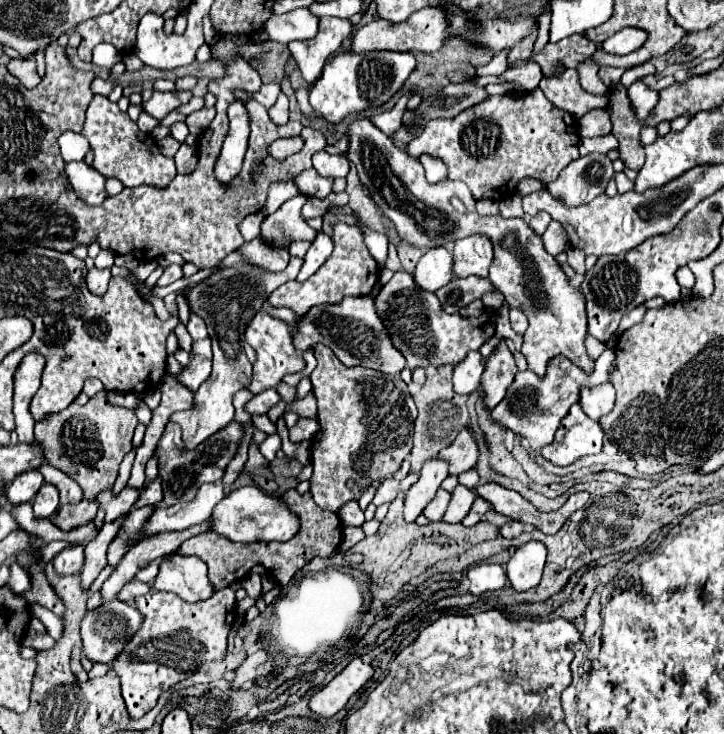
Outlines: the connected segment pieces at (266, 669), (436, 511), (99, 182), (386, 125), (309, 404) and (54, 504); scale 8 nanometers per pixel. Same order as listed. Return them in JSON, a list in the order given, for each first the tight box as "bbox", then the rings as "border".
[{"bbox":[230,650,274,690],"border":[[[258,650],[254,654],[250,654],[234,672],[234,680],[230,682],[230,686],[234,690],[238,688],[246,688],[250,684],[254,684],[254,680],[258,680],[260,676],[268,676],[272,672],[272,664],[274,664],[274,656],[270,656],[268,652],[264,650]]]},{"bbox":[424,488,450,522],"border":[[[438,488],[436,496],[428,502],[428,506],[424,508],[424,516],[430,520],[430,522],[438,522],[440,516],[444,516],[444,508],[448,508],[448,502],[450,502],[450,492]]]},{"bbox":[64,162,106,204],"border":[[[66,162],[64,172],[80,200],[84,200],[86,204],[102,204],[104,202],[106,178],[100,176],[100,172],[96,172],[86,162]]]},{"bbox":[370,96,408,134],"border":[[[402,96],[392,110],[386,110],[386,112],[380,112],[380,114],[374,114],[370,116],[370,122],[380,128],[384,134],[392,134],[396,130],[396,124],[400,124],[400,114],[404,114],[406,110],[406,102],[408,102],[408,96]]]},{"bbox":[284,389,317,418],"border":[[[313,389],[301,400],[294,402],[290,407],[286,407],[284,413],[295,412],[301,418],[317,417],[317,402]]]},{"bbox":[32,484,58,518],"border":[[[44,484],[32,502],[32,510],[36,518],[52,518],[58,510],[58,490]]]}]

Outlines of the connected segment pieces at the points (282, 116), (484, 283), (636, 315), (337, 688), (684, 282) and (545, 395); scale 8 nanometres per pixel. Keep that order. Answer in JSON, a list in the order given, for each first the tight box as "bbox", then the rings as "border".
[{"bbox":[270,92,288,124],"border":[[[280,92],[276,104],[270,108],[270,118],[276,124],[286,124],[288,122],[288,98]]]},{"bbox":[434,276,494,314],"border":[[[468,276],[464,280],[460,280],[460,278],[450,280],[446,286],[442,286],[440,290],[436,290],[434,294],[438,296],[442,310],[448,312],[448,314],[454,314],[462,306],[468,306],[470,302],[482,298],[482,294],[492,292],[492,290],[494,290],[494,286],[490,284],[488,278]]]},{"bbox":[617,304,646,335],"border":[[[640,304],[638,308],[632,308],[622,320],[620,320],[620,326],[618,326],[617,335],[622,334],[628,326],[632,326],[632,324],[638,324],[640,320],[642,320],[642,316],[644,316],[644,312],[646,312],[646,308]]]},{"bbox":[308,658,374,718],"border":[[[354,658],[332,682],[328,682],[310,698],[308,708],[322,718],[334,716],[346,706],[352,694],[356,694],[372,678],[372,674],[374,670],[370,664],[364,664],[360,658]]]},{"bbox":[676,266,694,290],"border":[[[688,266],[678,268],[676,278],[678,278],[678,284],[680,284],[682,288],[688,288],[688,290],[692,290],[692,288],[694,288],[694,274],[690,272],[690,268],[688,268]]]},{"bbox":[490,348,616,450],"border":[[[614,348],[604,350],[602,356],[595,360],[592,376],[584,376],[580,368],[576,368],[570,360],[564,360],[564,358],[552,360],[552,364],[548,364],[544,378],[536,376],[530,370],[518,372],[514,382],[506,390],[506,398],[490,412],[492,420],[498,422],[502,428],[510,430],[516,438],[528,440],[532,450],[540,450],[542,446],[554,440],[554,432],[560,426],[562,418],[568,414],[570,406],[578,402],[580,384],[600,384],[608,380],[608,368],[612,368],[614,356],[616,356]]]}]

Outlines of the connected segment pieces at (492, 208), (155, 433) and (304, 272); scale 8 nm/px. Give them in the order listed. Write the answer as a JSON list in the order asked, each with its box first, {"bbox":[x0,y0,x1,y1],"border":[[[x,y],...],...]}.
[{"bbox":[475,199,498,216],"border":[[[484,199],[482,202],[476,202],[475,208],[478,210],[478,214],[481,214],[482,216],[498,214],[498,204],[496,204],[496,201],[490,199]]]},{"bbox":[128,374,194,488],"border":[[[166,374],[160,380],[160,392],[162,392],[162,402],[152,412],[152,422],[146,428],[144,442],[136,450],[132,474],[130,474],[130,480],[128,480],[130,488],[144,486],[144,466],[146,466],[148,458],[154,454],[154,448],[156,448],[156,444],[158,444],[166,424],[168,424],[170,414],[176,412],[176,410],[194,408],[194,404],[192,404],[194,402],[194,392],[190,388],[186,388],[184,384],[180,384],[172,374]]]},{"bbox":[296,232,332,282],"border":[[[318,232],[316,240],[312,242],[312,246],[308,248],[308,252],[304,256],[304,266],[302,266],[300,274],[296,276],[296,280],[298,282],[308,280],[326,262],[326,258],[330,254],[332,254],[332,240],[330,240],[330,236],[324,234],[324,232]]]}]

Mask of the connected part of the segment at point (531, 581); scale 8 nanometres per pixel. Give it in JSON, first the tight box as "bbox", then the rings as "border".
{"bbox":[506,542,546,592],"border":[[[542,542],[522,544],[506,564],[506,576],[516,592],[536,588],[546,562],[546,546]]]}

